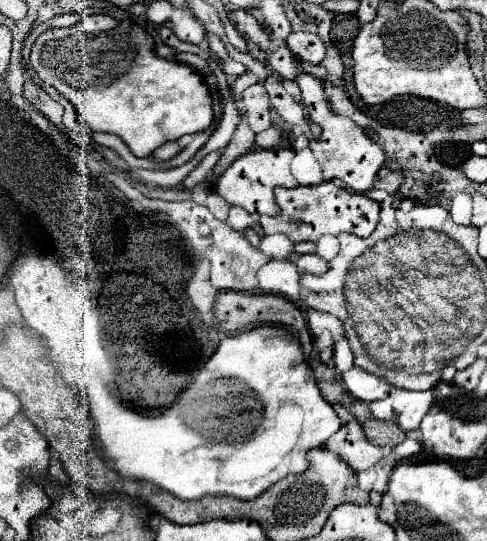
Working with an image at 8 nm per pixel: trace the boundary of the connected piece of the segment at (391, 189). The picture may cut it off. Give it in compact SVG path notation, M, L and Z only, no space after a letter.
M391 171L385 179L375 183L375 189L381 189L381 191L385 191L389 195L395 195L399 191L401 183L403 183L403 173L401 171Z

